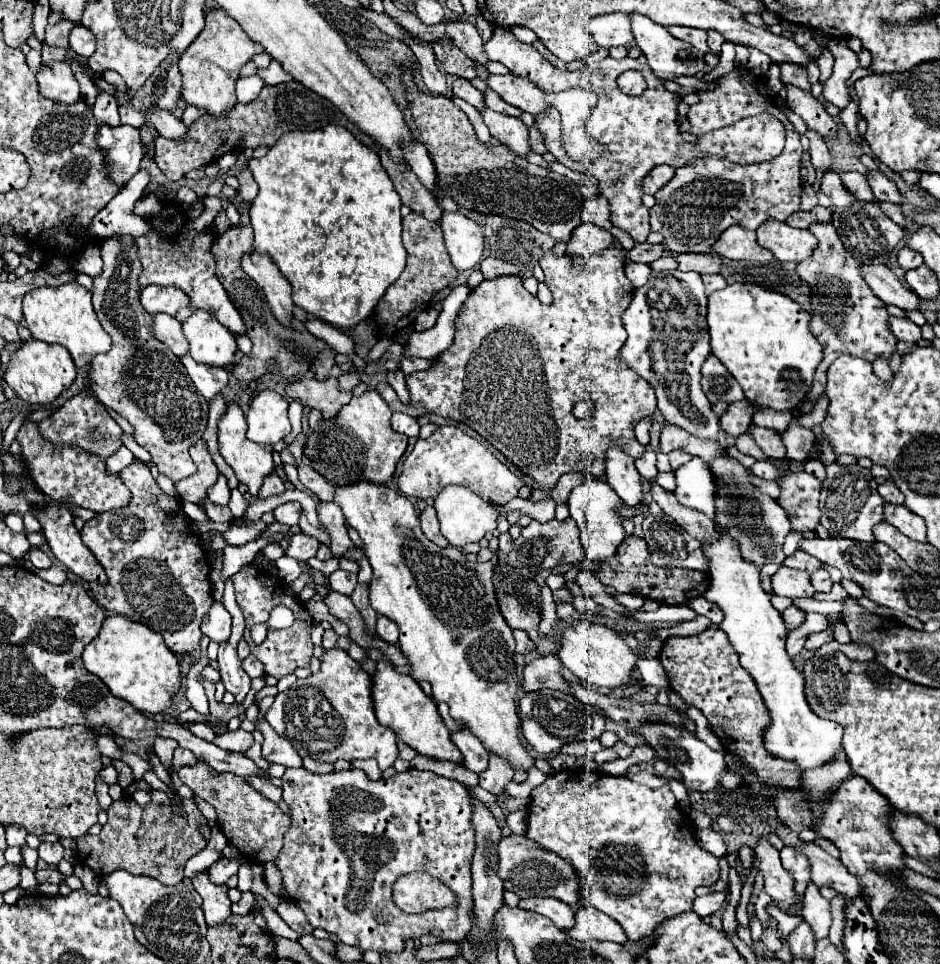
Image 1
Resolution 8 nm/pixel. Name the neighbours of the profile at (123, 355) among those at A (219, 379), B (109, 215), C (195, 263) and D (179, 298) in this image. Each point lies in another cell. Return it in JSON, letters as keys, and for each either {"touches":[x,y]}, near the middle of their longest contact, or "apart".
{"A":{"touches":[193,382]},"B":{"touches":[119,234]},"C":{"touches":[140,262]},"D":{"touches":[142,305]}}

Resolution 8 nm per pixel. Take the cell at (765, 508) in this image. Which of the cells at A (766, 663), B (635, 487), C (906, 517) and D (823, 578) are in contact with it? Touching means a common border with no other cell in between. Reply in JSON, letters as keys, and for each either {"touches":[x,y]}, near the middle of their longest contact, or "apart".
{"A":{"touches":[739,543]},"B":"apart","C":"apart","D":"apart"}

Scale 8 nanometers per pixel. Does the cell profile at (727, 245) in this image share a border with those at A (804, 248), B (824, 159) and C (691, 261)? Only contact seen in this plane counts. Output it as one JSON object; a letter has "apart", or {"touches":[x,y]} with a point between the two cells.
{"A":{"touches":[764,246]},"B":"apart","C":{"touches":[716,254]}}

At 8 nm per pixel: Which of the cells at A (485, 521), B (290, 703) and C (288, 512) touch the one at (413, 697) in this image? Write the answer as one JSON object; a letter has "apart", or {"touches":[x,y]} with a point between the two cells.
{"A":"apart","B":{"touches":[376,715]},"C":"apart"}

